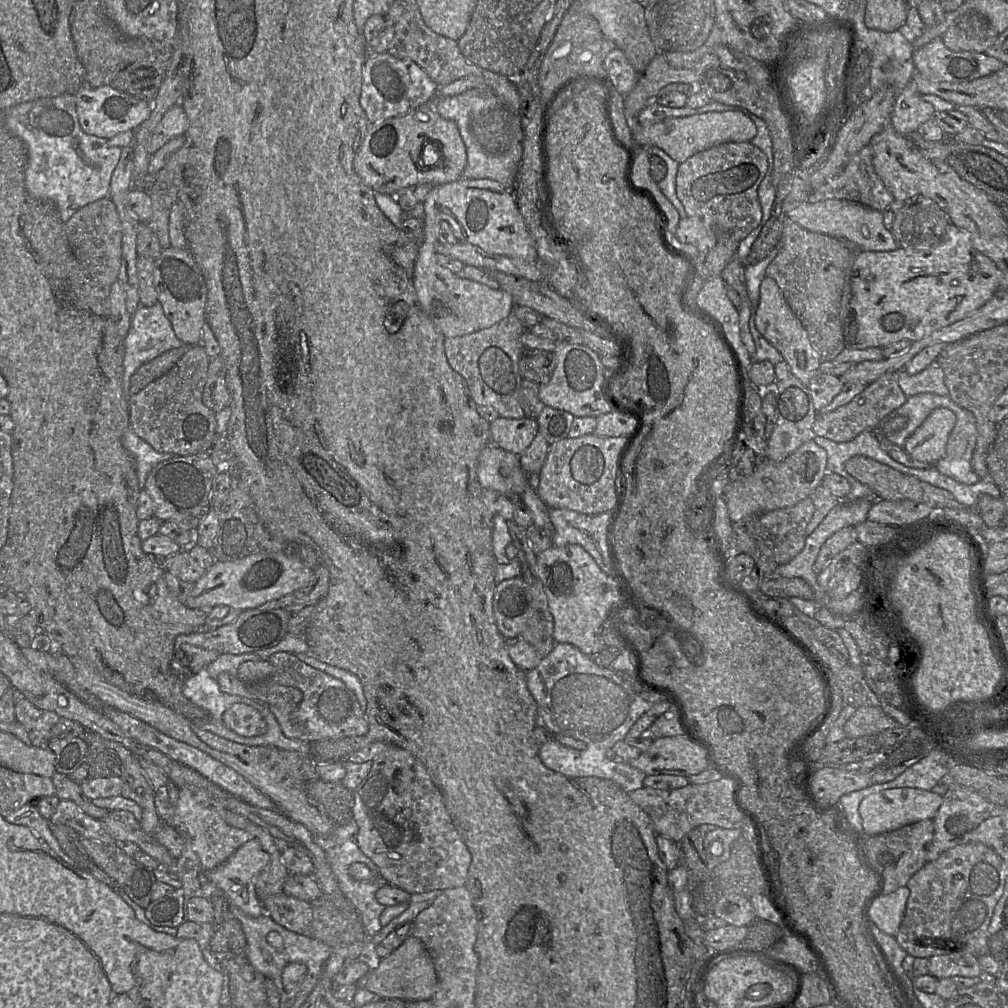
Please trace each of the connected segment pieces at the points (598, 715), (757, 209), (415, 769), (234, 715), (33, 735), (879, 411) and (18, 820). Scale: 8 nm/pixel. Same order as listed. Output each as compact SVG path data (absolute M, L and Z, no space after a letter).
M556 643L552 651L544 657L538 666L536 666L534 669L529 670L526 672L526 684L528 687L528 690L532 697L534 698L536 704L537 704L537 725L542 724L545 729L552 735L552 736L570 736L574 739L580 740L586 744L586 748L583 750L576 750L573 748L570 748L568 746L562 745L560 742L558 742L555 738L551 738L547 742L543 743L539 747L539 757L542 761L542 763L549 769L561 773L564 776L570 777L570 778L580 778L580 777L597 777L602 779L611 780L617 785L619 785L626 793L632 792L634 790L637 790L639 788L644 787L643 780L646 777L646 774L642 772L641 770L632 767L629 763L625 763L622 761L612 761L610 758L607 757L607 752L612 750L613 746L618 742L622 741L626 735L628 734L630 728L634 725L634 723L644 714L646 713L652 706L651 703L645 701L642 699L633 689L629 681L629 678L633 678L633 675L622 675L617 673L616 671L613 671L610 668L602 668L598 666L593 659L582 653L578 648L573 646L572 644L568 643Z
M726 142L716 146L713 146L704 151L698 152L686 161L679 164L676 175L676 194L680 202L682 203L688 217L699 218L704 225L710 229L717 238L717 241L732 241L740 242L743 240L752 230L754 230L761 221L761 206L758 200L758 186L763 180L768 169L768 162L766 155L758 147L754 146L751 142Z
M388 744L372 760L368 775L353 792L353 818L358 825L358 846L375 863L379 876L387 884L409 894L445 890L466 884L471 863L470 851L452 823L440 790L419 759L397 745Z
M236 703L225 710L224 725L245 737L262 735L266 732L267 724L262 715L253 707L243 703Z
M27 699L15 706L15 717L27 731L32 746L36 747L47 744L51 727L60 719L53 712L38 709Z
M898 372L885 373L867 385L848 404L828 413L817 413L813 424L813 431L816 435L835 442L851 441L864 431L877 429L880 422L890 413L901 407L907 398L908 396L899 386Z
M29 801L29 803L21 807L19 810L5 816L4 819L11 824L29 827L63 860L69 864L75 864L74 861L63 851L57 839L52 834L49 820L46 820L39 813L38 803Z

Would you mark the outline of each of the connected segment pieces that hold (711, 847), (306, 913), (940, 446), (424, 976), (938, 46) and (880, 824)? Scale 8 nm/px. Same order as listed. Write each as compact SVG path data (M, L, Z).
M716 828L705 834L704 850L709 871L730 857L731 846L741 836L741 829Z
M284 893L271 895L262 901L265 912L278 924L298 934L310 936L313 919L312 904Z
M936 408L906 439L902 448L912 459L935 465L945 455L955 424L956 416L950 409Z
M407 937L400 946L380 959L379 965L370 970L363 981L364 988L380 998L408 1000L428 1000L438 988L438 978L434 963L421 940Z
M937 38L913 54L916 72L933 82L970 82L1004 67L1000 60L985 52L953 51Z
M914 787L892 788L870 794L861 800L858 807L862 822L861 834L875 836L921 820L932 820L941 803L942 796L934 791Z

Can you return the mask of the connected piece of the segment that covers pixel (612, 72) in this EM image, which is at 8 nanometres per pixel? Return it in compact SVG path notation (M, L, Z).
M615 48L607 54L604 68L611 84L623 96L633 90L640 75L619 48Z

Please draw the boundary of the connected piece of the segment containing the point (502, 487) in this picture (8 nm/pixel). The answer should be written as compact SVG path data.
M493 443L485 446L478 457L478 480L484 489L504 494L521 495L528 483L519 455L506 451Z

